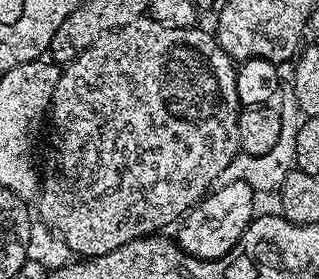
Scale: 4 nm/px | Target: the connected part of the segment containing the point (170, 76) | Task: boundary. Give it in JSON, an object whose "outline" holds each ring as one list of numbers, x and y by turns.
{"outline":[[142,16,124,27,118,27,109,33,95,39,90,47,60,70,58,87,54,87,52,107,50,110,50,129,52,134,48,141,52,144,52,161,43,162,42,176,38,196,34,201,34,209,40,212,39,224,50,227,66,247,70,247,73,255,80,259,106,255,126,243,139,237,151,237,159,234,167,225,175,226,184,214,205,196,216,185,218,175,230,167,230,163,240,152,238,139,238,119,240,118,241,103,238,99,236,86,236,70,231,57,216,41,211,32,201,27,179,29,166,27,162,23,152,20,151,16]]}

